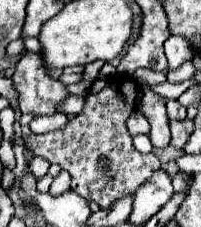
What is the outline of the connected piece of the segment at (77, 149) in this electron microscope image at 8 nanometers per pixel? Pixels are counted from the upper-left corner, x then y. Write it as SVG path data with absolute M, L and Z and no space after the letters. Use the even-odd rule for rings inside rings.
M114 76L96 80L86 96L86 106L80 114L74 116L66 124L64 130L48 132L48 134L30 134L26 138L26 146L34 152L34 156L46 158L50 164L60 164L72 176L72 192L82 196L84 200L94 200L101 209L124 198L134 196L136 188L144 184L156 168L160 168L158 156L142 154L134 148L132 138L124 126L126 118L134 112L136 104L136 84L130 78ZM100 156L108 156L108 170L98 170L96 160Z

